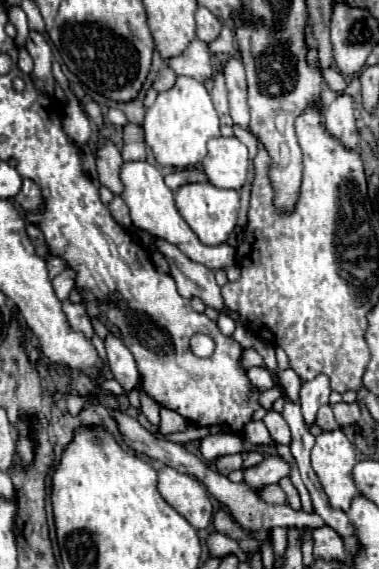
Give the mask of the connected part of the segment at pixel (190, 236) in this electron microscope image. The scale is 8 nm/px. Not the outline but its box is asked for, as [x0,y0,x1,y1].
[121,162,235,270]

